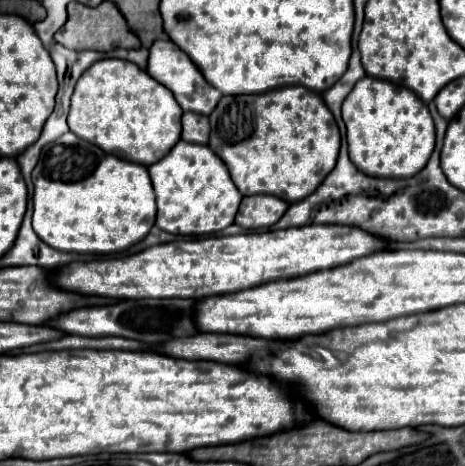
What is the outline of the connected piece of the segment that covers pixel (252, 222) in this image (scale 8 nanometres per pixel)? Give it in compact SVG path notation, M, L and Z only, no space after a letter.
M274 195L244 197L236 215L236 223L244 229L270 227L284 215L286 209L288 203L284 203L284 199L276 199Z

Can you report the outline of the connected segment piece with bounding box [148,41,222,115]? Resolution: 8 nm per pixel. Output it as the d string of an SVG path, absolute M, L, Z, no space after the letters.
M154 41L154 45L150 47L150 59L148 59L148 73L160 81L162 85L166 85L174 97L178 99L178 105L184 109L184 112L202 113L202 115L210 115L216 107L216 103L220 101L222 93L212 87L204 75L198 71L198 67L190 61L190 57L176 47L172 41Z

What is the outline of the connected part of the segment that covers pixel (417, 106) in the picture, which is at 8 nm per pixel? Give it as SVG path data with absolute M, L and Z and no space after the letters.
M362 77L342 103L348 153L354 165L372 177L412 177L434 151L434 123L428 105L406 87L376 77Z

